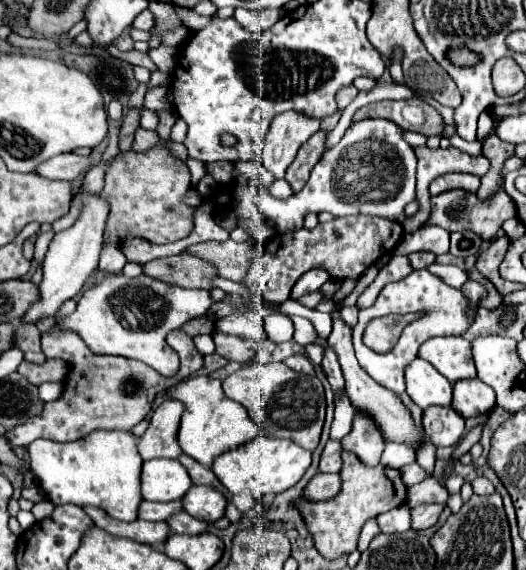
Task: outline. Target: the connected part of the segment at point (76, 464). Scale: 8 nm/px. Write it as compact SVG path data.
M98 430L82 440L66 444L40 438L28 446L30 470L36 474L40 490L54 506L94 506L116 520L132 522L138 518L138 506L144 500L140 492L144 460L138 454L136 442L136 436L118 430Z

